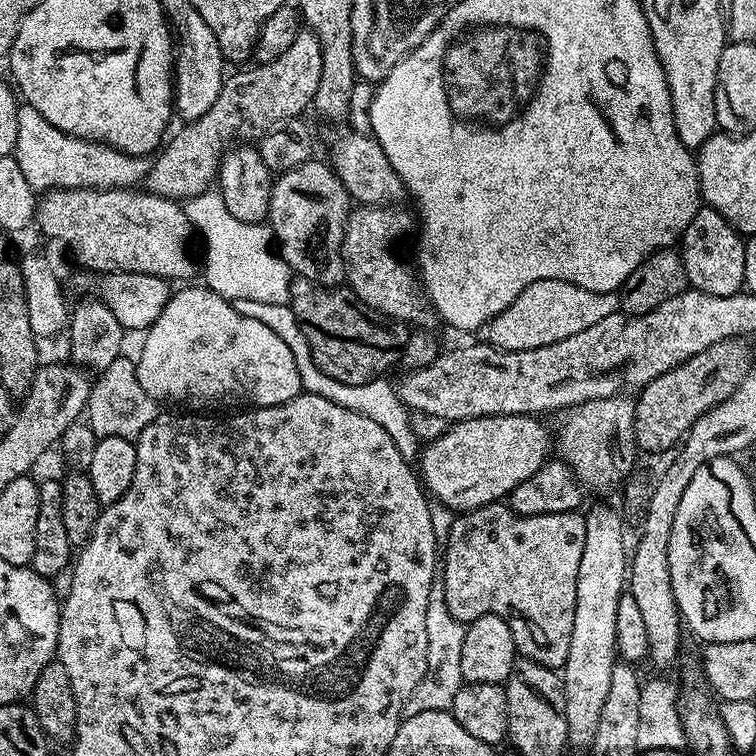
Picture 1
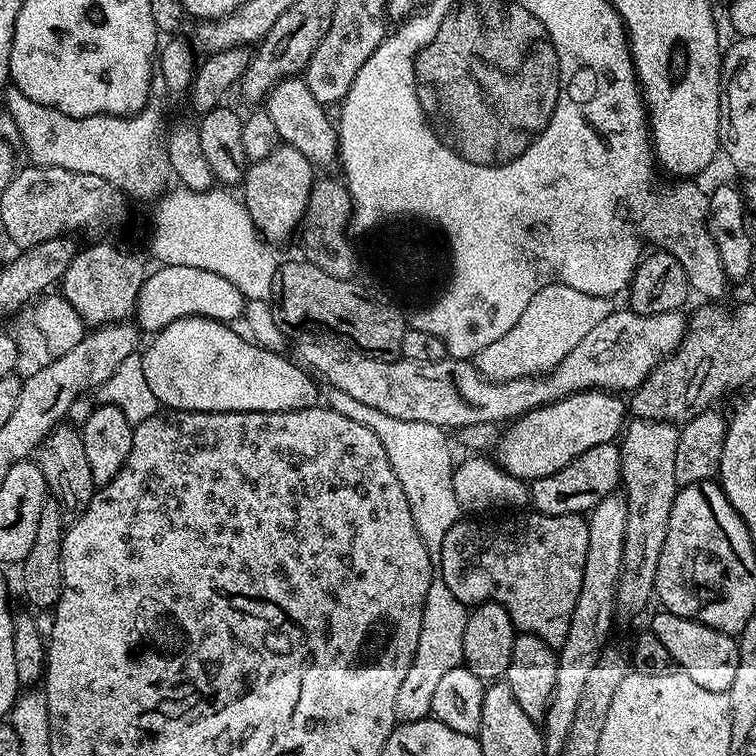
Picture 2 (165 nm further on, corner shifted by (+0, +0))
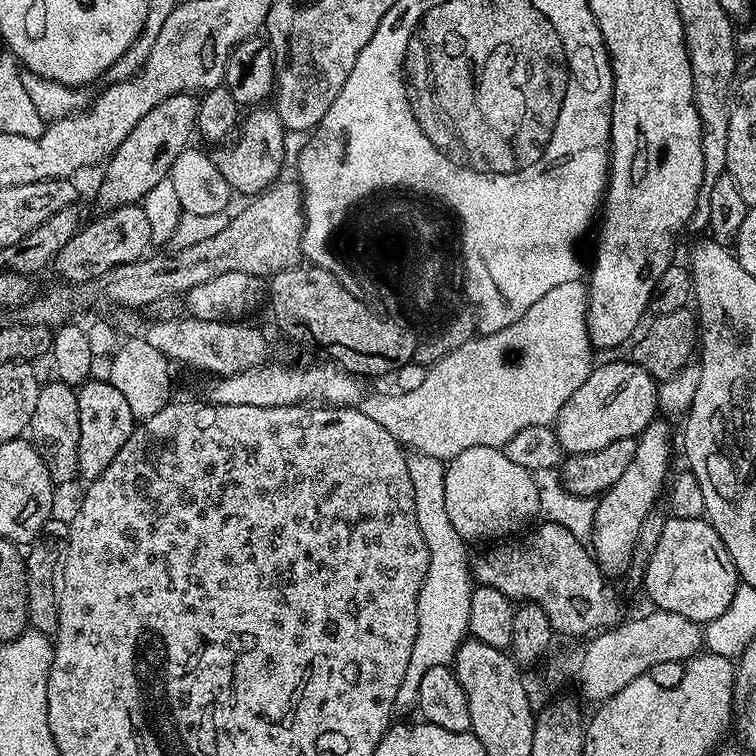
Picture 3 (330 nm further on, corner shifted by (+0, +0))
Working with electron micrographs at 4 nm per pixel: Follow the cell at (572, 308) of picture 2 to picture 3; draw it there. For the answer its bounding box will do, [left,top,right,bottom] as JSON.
[358,279,594,462]

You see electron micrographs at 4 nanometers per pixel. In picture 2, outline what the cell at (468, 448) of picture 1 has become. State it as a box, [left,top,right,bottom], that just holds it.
[494,392,626,482]

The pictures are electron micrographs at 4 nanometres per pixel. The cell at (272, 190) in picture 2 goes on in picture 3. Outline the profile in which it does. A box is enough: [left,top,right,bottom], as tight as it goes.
[211,106,286,198]

